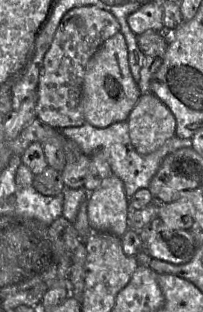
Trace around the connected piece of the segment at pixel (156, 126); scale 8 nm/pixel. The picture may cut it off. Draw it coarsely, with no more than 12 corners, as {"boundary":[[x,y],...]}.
{"boundary":[[142,94],[127,119],[134,149],[150,154],[175,136],[172,111]]}

